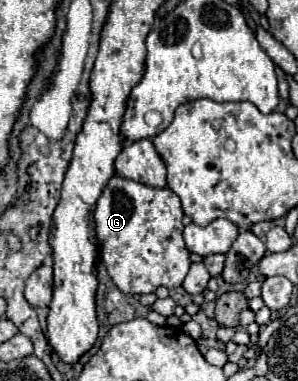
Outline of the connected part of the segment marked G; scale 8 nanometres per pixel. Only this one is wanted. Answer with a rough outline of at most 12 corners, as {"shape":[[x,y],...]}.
{"shape":[[120,175],[94,211],[120,291],[182,285],[180,199]]}

